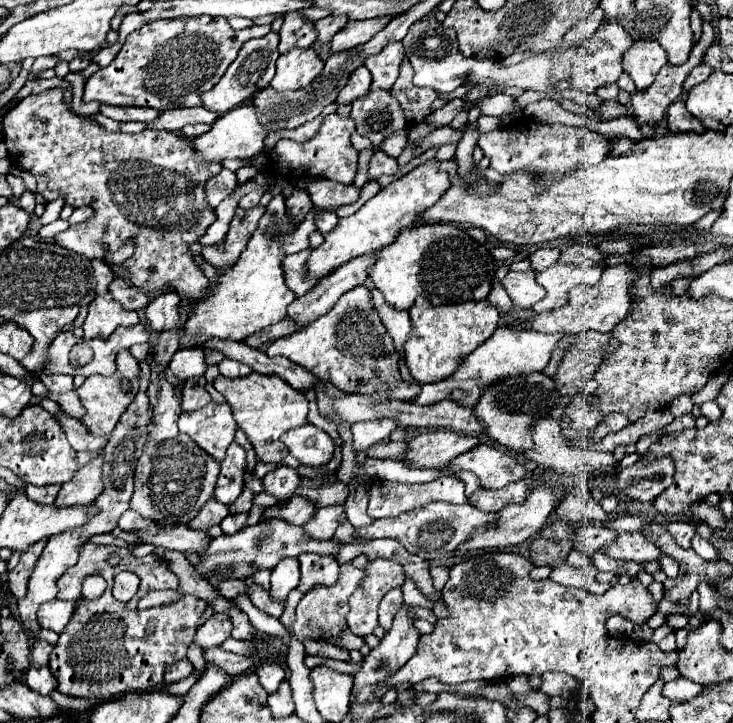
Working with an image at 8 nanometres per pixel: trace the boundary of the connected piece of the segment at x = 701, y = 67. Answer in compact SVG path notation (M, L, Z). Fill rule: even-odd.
M698 64L692 72L690 72L690 76L686 78L686 82L684 82L684 90L690 90L692 86L696 86L696 84L700 84L700 82L704 82L708 76L712 74L712 68L708 66L708 64Z

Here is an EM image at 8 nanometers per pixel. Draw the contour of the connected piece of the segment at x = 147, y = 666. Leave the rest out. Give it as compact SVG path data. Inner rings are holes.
M92 542L82 544L78 562L74 566L70 566L60 576L60 580L58 580L58 588L60 588L58 590L58 598L62 598L62 600L78 600L80 588L82 588L82 578L88 576L88 574L102 574L106 578L106 582L108 582L108 588L106 588L106 592L100 598L86 600L86 602L82 602L78 606L78 610L74 612L72 620L68 622L68 626L64 628L64 632L60 634L60 640L58 640L58 644L54 646L54 650L50 654L50 668L52 668L54 678L58 680L58 690L62 694L76 696L76 698L110 700L114 696L128 694L128 692L146 692L146 690L160 688L162 680L164 680L166 666L178 662L182 658L186 658L186 650L192 644L194 634L196 634L196 622L198 622L198 618L206 610L206 600L190 596L190 594L180 594L180 598L176 602L168 604L168 606L154 606L154 608L148 608L144 612L138 612L136 604L138 604L138 600L144 594L148 594L152 590L178 590L178 578L176 578L176 574L168 568L166 562L156 560L156 558L152 560L152 556L144 558L144 560L138 560L128 550L120 550L116 546L96 546ZM112 552L116 552L116 554L122 556L120 566L116 566L116 568L112 568L112 566L106 564L106 556L112 554ZM122 570L134 572L140 578L140 590L138 590L138 594L130 602L118 602L112 596L114 576L118 572L122 572Z

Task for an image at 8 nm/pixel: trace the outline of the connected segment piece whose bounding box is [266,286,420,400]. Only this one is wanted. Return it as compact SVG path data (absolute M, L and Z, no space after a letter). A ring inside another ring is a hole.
M356 286L340 296L336 306L306 330L294 332L290 336L274 340L268 356L286 356L288 360L304 366L322 380L330 380L344 392L358 394L382 394L386 392L396 400L412 400L420 392L418 382L406 382L400 374L398 360L400 352L392 348L392 338L382 324L378 312L372 306L370 290L366 286Z

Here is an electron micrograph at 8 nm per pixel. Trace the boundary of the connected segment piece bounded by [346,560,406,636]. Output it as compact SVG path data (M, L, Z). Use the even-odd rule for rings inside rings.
M374 560L366 564L362 584L356 588L354 596L350 596L350 612L346 614L348 628L356 636L374 632L378 626L378 606L382 596L390 588L404 584L404 578L402 566L390 560Z

